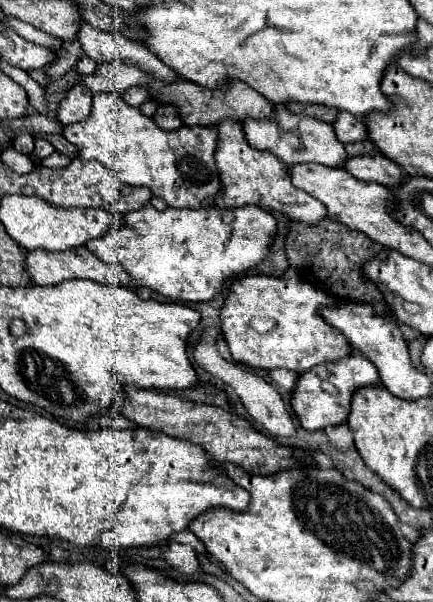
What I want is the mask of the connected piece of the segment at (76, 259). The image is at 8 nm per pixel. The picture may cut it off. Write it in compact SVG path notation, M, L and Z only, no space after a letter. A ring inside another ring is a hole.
M85 246L49 252L49 250L25 250L27 262L25 270L33 284L53 286L71 278L89 278L99 284L117 284L121 274L95 258Z

